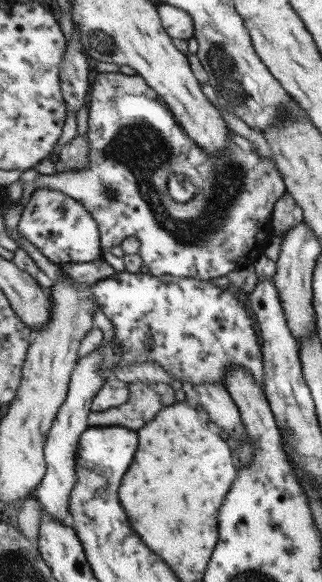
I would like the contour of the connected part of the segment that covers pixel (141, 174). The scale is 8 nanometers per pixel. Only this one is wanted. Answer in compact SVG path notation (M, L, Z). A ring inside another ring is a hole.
M102 72L95 77L89 96L91 97L91 103L89 104L87 137L89 138L92 150L89 154L88 168L78 169L78 172L58 172L52 176L40 174L33 184L33 191L39 190L39 188L55 188L75 198L78 202L81 202L92 213L94 220L97 220L101 231L102 246L104 248L120 246L122 240L127 236L136 236L139 240L137 254L140 256L140 260L148 267L150 274L157 277L160 276L160 274L170 274L177 277L192 277L198 280L208 281L210 278L218 278L218 276L224 276L228 274L228 272L232 272L232 270L253 264L253 262L262 255L264 249L268 246L270 235L272 234L270 218L273 204L281 197L281 194L285 192L283 180L277 172L272 160L260 158L255 153L255 148L253 148L249 140L234 134L230 130L231 143L229 144L229 148L223 150L221 154L208 156L197 144L194 144L188 136L186 136L184 129L177 123L173 113L169 111L169 106L158 97L157 93L154 92L149 85L145 84L145 80L142 80L140 76L126 76L126 72ZM184 162L188 162L188 166L194 168L194 170L200 174L202 186L198 184L198 188L195 188L196 194L193 194L193 197L188 200L188 202L174 202L168 192L166 192L166 180L168 180L172 174L182 174Z

